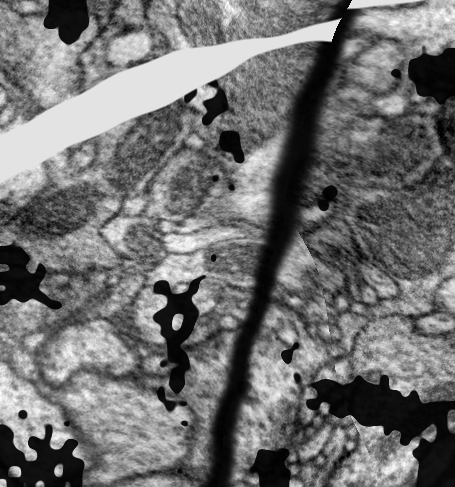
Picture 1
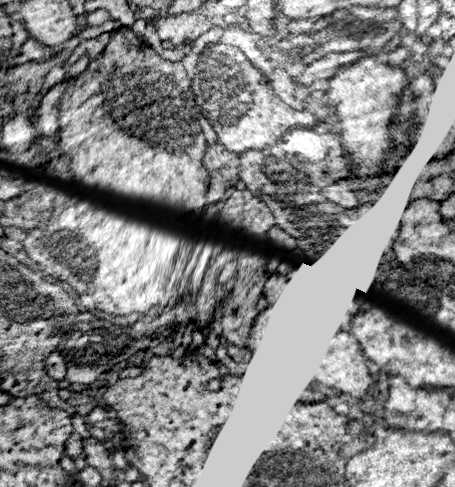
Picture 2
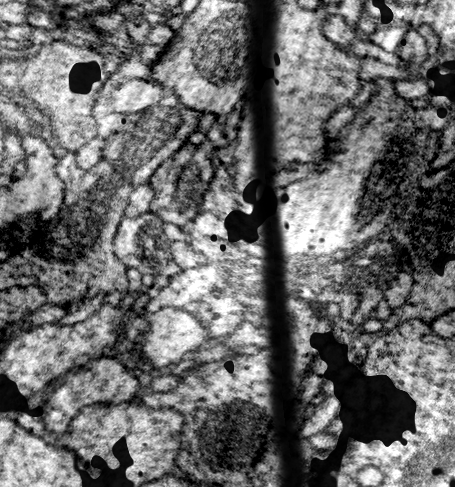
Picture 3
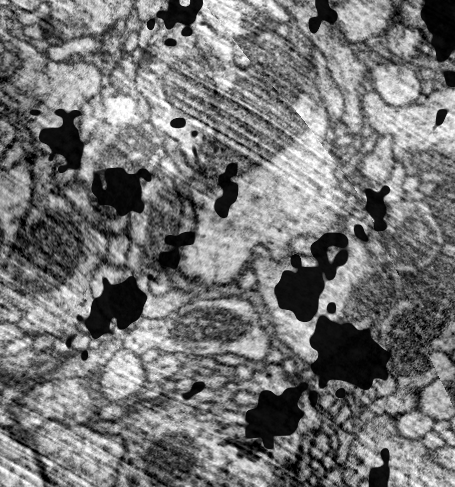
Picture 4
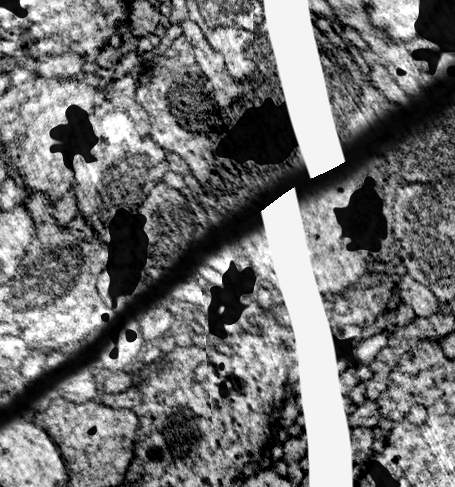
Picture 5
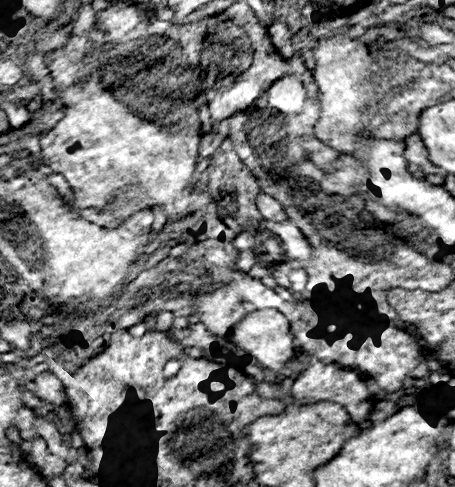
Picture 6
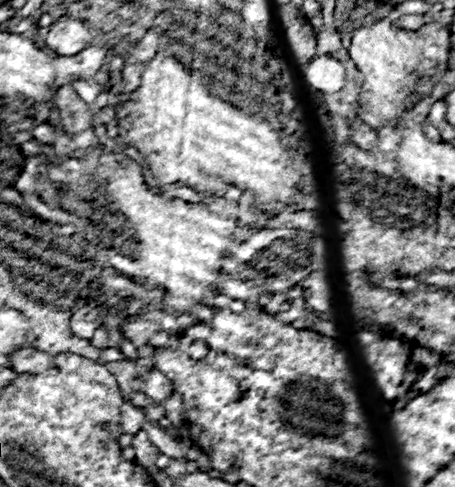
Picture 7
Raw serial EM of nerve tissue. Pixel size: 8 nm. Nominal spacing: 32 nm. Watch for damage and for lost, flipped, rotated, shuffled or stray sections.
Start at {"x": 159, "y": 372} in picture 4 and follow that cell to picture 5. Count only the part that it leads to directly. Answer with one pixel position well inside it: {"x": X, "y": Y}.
{"x": 157, "y": 321}

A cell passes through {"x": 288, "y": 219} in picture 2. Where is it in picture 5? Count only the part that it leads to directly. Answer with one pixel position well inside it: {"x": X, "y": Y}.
{"x": 57, "y": 301}

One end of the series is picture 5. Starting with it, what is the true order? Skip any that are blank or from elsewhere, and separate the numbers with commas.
5, 4, 1, 7, 3, 6, 2

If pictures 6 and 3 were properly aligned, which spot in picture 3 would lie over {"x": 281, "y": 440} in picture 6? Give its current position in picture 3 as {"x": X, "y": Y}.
{"x": 146, "y": 431}

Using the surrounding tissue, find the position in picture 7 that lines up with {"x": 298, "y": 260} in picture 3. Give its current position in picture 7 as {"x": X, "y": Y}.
{"x": 190, "y": 281}

